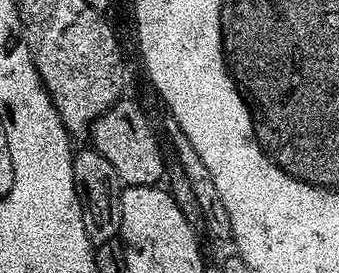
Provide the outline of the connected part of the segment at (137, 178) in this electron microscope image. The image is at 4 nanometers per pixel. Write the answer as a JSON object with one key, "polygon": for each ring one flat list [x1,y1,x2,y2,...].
{"polygon":[[121,98,110,110,106,110,96,119,90,133,91,147,95,148,118,174,121,185,134,184,159,185,166,176,166,157,160,153,160,144,156,141,156,132,148,121,148,116,132,100]]}

